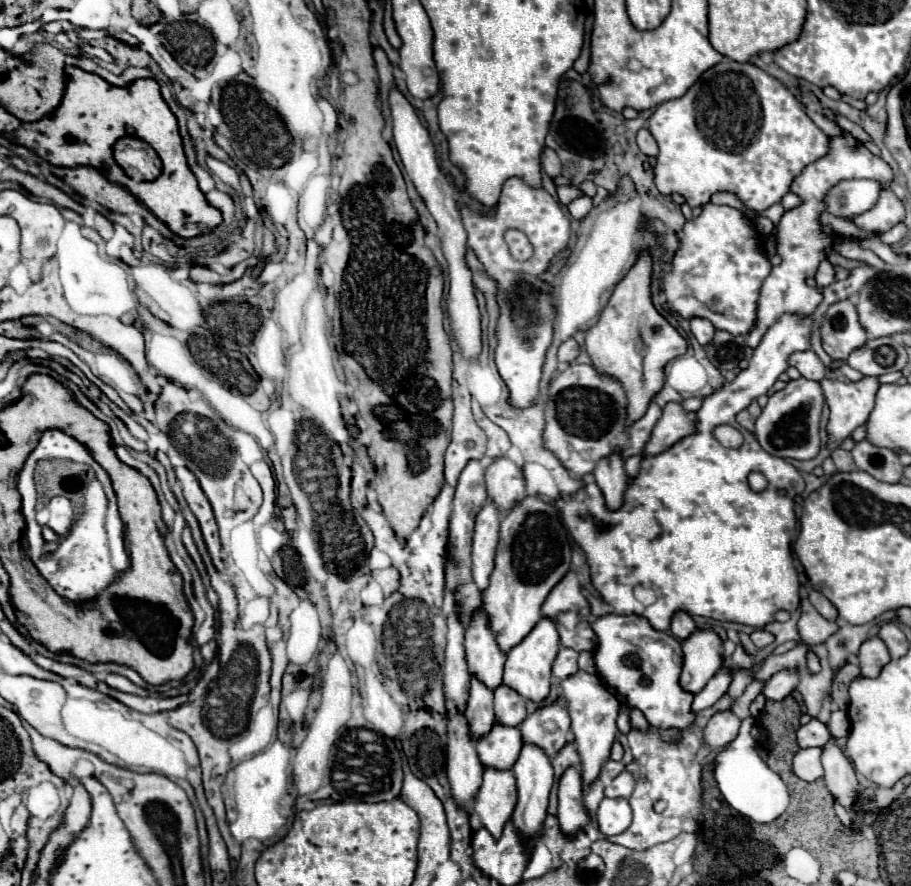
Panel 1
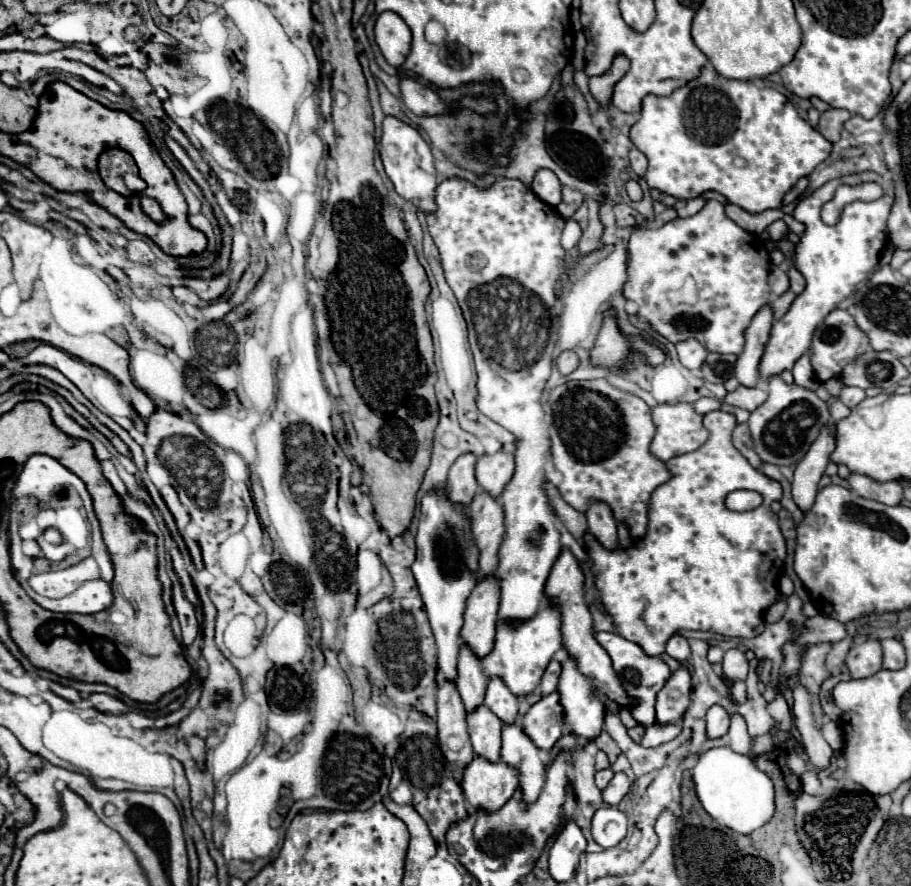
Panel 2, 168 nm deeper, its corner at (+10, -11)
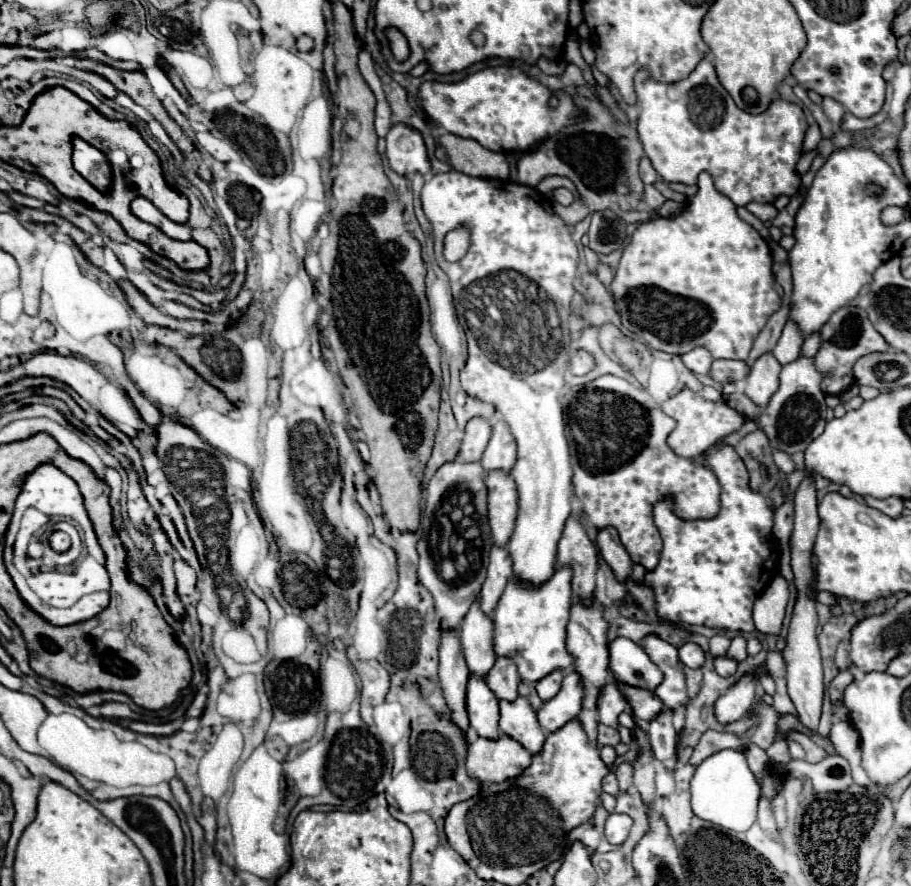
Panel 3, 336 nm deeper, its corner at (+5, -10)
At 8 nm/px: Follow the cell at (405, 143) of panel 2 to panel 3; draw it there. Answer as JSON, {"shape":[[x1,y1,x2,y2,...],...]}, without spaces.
{"shape":[[393,124,387,134,387,160,399,176,431,176,431,162,421,132,407,124]]}

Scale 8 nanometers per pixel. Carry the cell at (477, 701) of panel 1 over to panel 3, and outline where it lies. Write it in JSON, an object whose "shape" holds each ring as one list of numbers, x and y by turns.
{"shape":[[479,600,467,612,459,628,459,642,463,646,463,656,471,674,487,678,497,656,491,644,493,620,479,610]]}

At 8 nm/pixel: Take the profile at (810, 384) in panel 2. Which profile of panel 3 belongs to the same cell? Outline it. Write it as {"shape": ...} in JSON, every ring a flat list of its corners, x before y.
{"shape":[[819,332,811,334,809,338,805,338,803,346,801,346,801,356,805,358,813,358,817,354,817,348,821,346,821,338,819,338]]}

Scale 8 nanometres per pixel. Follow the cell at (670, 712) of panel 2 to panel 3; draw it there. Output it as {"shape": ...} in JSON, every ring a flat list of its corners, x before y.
{"shape":[[665,708,647,726,653,756,659,760,673,758,677,752,677,730,673,728,673,714,675,712,671,708]]}

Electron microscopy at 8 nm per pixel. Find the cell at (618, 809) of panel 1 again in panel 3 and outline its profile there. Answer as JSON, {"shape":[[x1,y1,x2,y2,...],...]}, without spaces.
{"shape":[[609,814,607,822,605,822,605,836,611,844,623,844,627,834,629,834,629,828,631,828,633,820,631,816,625,816,625,814]]}

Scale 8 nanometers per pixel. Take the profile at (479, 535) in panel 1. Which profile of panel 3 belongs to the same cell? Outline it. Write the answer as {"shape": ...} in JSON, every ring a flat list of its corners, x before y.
{"shape":[[489,472,485,478,485,484,489,488,489,528,491,528,491,540,495,546,505,546,513,534,515,518,517,518,517,488,507,472]]}

